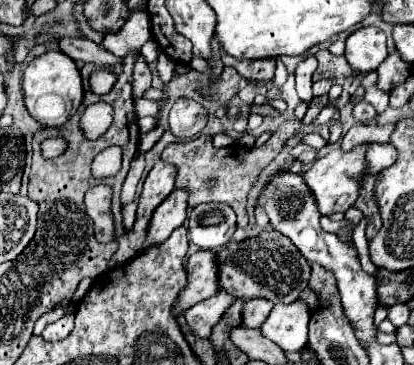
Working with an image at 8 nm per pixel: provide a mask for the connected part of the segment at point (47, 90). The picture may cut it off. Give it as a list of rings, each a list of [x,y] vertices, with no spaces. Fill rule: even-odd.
[[[48,50],[40,56],[36,56],[24,70],[24,82],[22,82],[22,90],[24,90],[24,106],[28,110],[28,114],[38,122],[42,124],[44,128],[56,128],[56,126],[62,126],[66,124],[66,120],[78,110],[78,106],[82,104],[84,100],[84,86],[82,86],[82,78],[80,78],[80,70],[76,66],[76,62],[72,62],[64,52],[60,50]],[[48,94],[56,94],[62,98],[64,102],[64,114],[58,116],[58,118],[40,118],[36,114],[36,104],[40,102],[40,98],[48,96]]]

